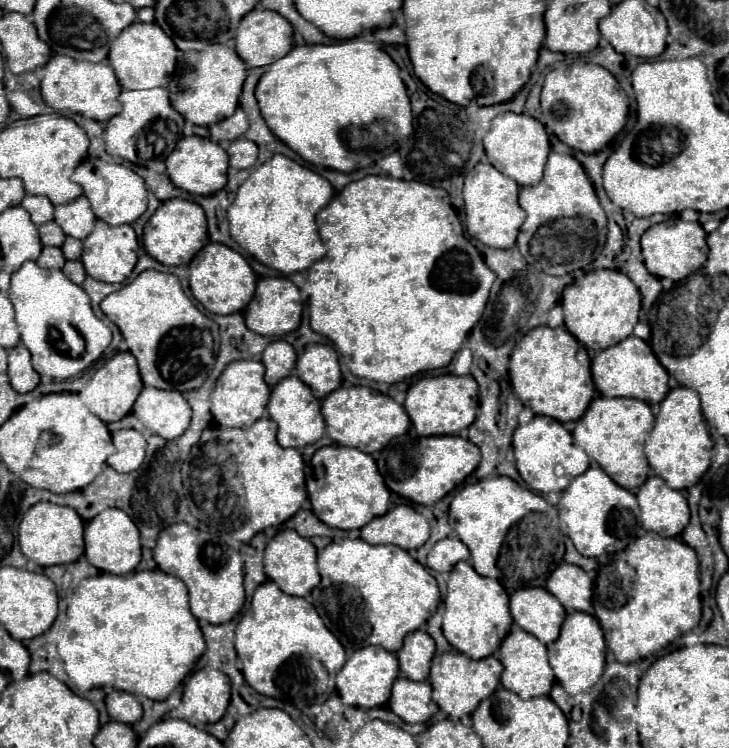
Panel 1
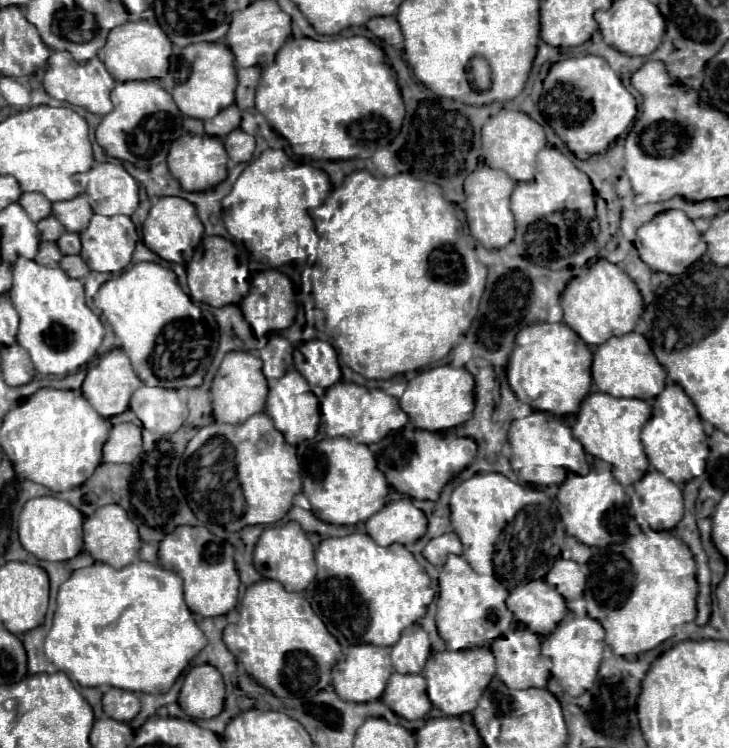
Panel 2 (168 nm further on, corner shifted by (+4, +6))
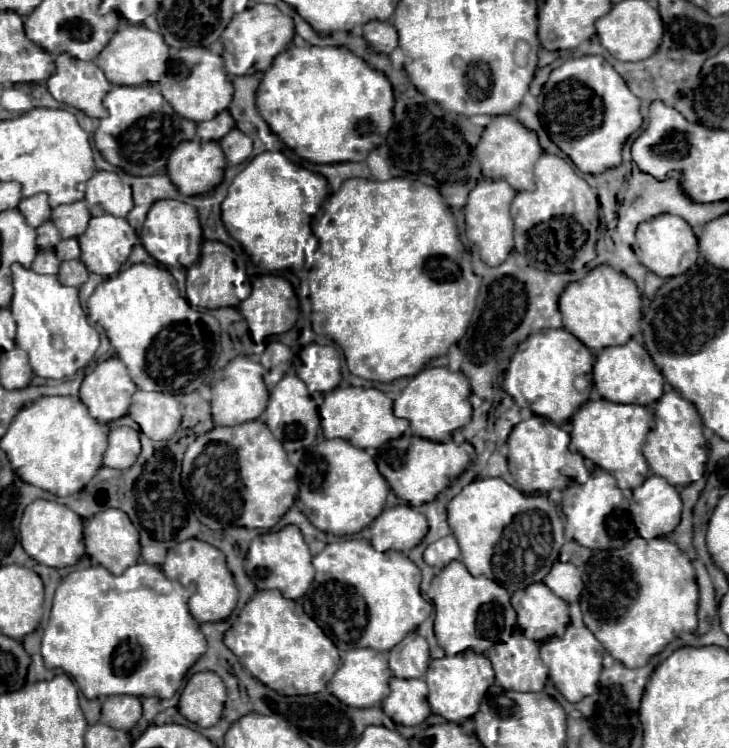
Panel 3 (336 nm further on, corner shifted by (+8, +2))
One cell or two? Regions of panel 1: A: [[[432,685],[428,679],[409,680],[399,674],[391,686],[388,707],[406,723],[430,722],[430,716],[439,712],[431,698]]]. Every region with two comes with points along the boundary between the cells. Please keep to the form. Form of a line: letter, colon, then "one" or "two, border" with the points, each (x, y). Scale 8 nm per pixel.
A: one

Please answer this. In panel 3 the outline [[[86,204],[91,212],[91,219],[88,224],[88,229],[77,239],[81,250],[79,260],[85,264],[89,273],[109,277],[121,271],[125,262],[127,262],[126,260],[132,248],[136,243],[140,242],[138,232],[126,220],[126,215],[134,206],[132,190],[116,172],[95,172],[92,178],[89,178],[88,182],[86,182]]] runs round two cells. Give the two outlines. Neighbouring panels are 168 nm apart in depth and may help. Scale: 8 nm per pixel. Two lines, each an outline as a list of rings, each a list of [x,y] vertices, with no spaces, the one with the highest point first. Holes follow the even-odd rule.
[[[95,172],[92,178],[89,178],[88,182],[86,182],[86,204],[91,212],[91,217],[104,214],[126,217],[134,206],[132,190],[116,172]]]
[[[112,214],[91,217],[88,229],[77,240],[81,250],[79,260],[85,264],[89,273],[100,274],[104,277],[121,271],[132,248],[140,242],[138,232],[130,226],[126,217],[112,216]]]

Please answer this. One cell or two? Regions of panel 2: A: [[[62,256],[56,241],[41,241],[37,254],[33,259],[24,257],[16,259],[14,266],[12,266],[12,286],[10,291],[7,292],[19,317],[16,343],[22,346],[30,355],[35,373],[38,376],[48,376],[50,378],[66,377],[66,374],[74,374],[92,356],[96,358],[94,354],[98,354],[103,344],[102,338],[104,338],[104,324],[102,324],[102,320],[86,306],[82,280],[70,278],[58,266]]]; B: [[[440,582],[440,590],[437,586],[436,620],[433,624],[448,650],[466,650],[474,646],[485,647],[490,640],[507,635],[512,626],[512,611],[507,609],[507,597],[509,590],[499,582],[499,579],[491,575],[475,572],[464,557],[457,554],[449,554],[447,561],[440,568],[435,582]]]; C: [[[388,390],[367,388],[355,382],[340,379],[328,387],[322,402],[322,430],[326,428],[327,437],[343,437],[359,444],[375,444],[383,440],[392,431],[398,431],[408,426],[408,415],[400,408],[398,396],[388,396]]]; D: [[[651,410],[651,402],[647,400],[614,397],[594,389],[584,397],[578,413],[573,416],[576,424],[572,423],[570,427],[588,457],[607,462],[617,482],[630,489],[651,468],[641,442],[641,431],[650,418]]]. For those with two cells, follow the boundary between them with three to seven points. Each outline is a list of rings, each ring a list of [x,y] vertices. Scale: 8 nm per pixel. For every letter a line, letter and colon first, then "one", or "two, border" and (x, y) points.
A: two, border (33, 259), (44, 265), (57, 266)
B: one
C: one
D: one

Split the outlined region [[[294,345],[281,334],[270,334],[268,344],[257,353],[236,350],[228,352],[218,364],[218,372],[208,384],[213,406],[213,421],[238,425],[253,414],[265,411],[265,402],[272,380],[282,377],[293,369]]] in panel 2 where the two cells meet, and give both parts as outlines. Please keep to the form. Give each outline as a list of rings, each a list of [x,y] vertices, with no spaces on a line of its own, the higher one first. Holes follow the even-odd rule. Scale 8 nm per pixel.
[[[270,334],[268,344],[257,354],[262,359],[264,377],[275,380],[293,369],[294,345],[281,334]]]
[[[236,350],[228,352],[218,364],[218,372],[208,384],[213,406],[213,421],[223,424],[238,425],[246,422],[253,414],[265,411],[265,402],[269,392],[270,382],[262,372],[262,359],[257,353]]]

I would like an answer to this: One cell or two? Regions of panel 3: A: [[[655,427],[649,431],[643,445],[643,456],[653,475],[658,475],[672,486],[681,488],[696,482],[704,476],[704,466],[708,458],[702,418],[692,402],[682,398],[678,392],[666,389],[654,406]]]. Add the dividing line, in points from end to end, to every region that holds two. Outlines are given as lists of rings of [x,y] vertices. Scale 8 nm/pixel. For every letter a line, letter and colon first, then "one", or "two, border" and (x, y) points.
A: one

